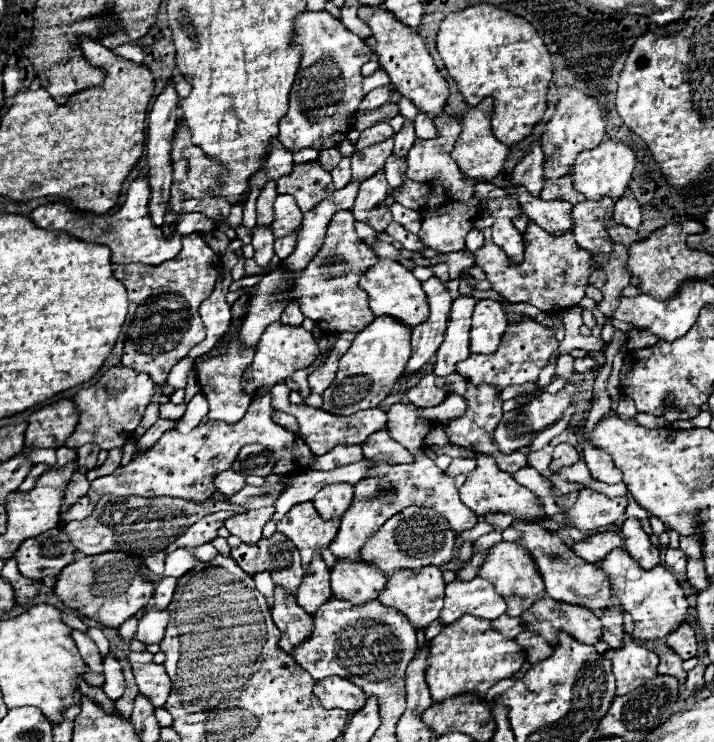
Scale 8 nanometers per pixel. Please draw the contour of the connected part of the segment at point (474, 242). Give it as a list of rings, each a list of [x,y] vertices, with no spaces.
[[[473,228],[473,232],[469,232],[469,234],[467,234],[467,250],[469,250],[469,252],[479,250],[479,248],[483,246],[483,242],[485,242],[485,236],[483,236],[483,232],[481,232],[481,230]]]

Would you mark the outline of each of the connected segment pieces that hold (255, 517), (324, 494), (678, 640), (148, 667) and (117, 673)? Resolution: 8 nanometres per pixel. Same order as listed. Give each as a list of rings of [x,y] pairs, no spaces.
[[[261,508],[261,510],[249,510],[245,514],[237,514],[225,520],[225,528],[233,534],[239,536],[245,544],[255,544],[261,540],[261,532],[263,526],[269,522],[269,518],[273,516],[275,508]]]
[[[345,482],[329,484],[329,486],[321,488],[313,500],[313,504],[323,520],[341,518],[345,514],[345,510],[351,506],[351,502],[353,502],[353,486],[345,484]]]
[[[681,624],[681,628],[677,628],[677,632],[673,632],[673,636],[665,638],[665,644],[681,656],[681,660],[689,660],[695,658],[697,654],[697,640],[695,640],[695,632],[689,624]]]
[[[155,662],[133,664],[133,674],[135,674],[141,694],[147,696],[155,708],[161,708],[171,692],[171,680],[165,672],[165,666],[155,664]]]
[[[109,654],[105,660],[103,660],[103,666],[105,666],[105,686],[103,686],[103,692],[111,698],[111,700],[119,700],[125,692],[125,678],[123,678],[123,672],[121,672],[121,666],[119,662],[113,658],[113,654]]]

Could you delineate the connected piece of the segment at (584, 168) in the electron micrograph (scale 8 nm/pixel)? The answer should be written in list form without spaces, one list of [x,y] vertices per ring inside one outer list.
[[[601,142],[597,148],[593,150],[585,150],[577,156],[575,166],[573,166],[573,186],[577,192],[581,192],[587,200],[601,200],[605,196],[619,200],[621,196],[625,196],[629,182],[631,182],[631,174],[635,170],[635,154],[629,146],[621,144],[621,142]]]

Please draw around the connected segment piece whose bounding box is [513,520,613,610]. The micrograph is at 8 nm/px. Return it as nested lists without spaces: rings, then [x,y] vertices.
[[[515,520],[513,526],[523,532],[519,542],[533,554],[533,560],[539,566],[539,572],[545,580],[549,598],[553,598],[557,602],[565,602],[565,604],[577,604],[577,606],[583,606],[589,610],[607,610],[613,606],[609,578],[599,568],[599,564],[587,564],[579,556],[573,556],[573,552],[569,552],[569,546],[555,532],[543,530],[541,524],[537,524],[537,522]]]

